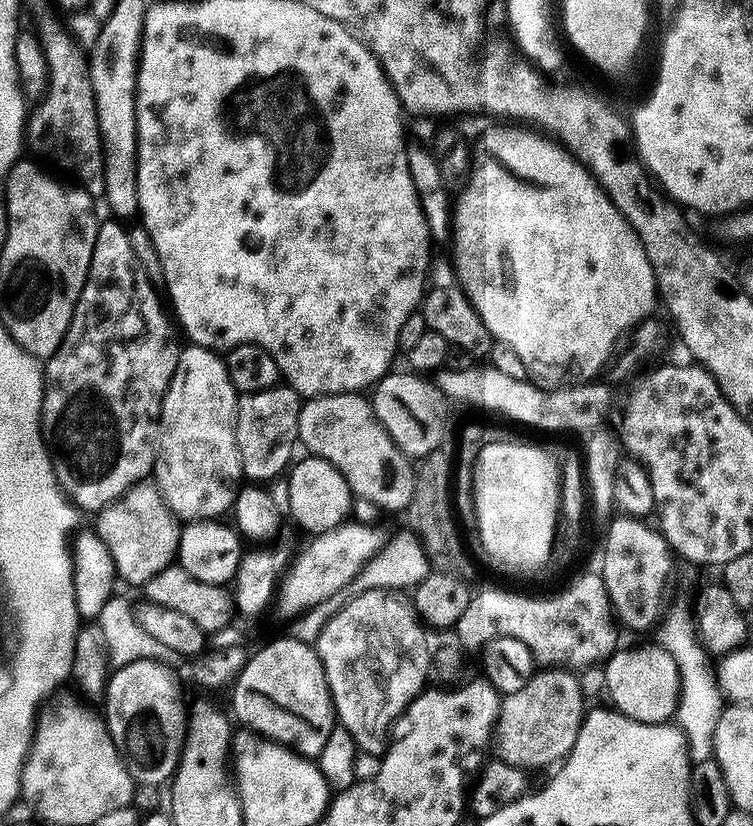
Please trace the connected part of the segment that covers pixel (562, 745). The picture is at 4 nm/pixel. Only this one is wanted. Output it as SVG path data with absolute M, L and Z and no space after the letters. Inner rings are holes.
M548 666L537 671L535 676L522 686L515 694L504 696L500 704L500 717L496 720L496 748L499 759L510 766L531 770L531 768L544 768L547 764L556 766L572 753L576 739L580 733L580 726L586 715L586 697L580 689L580 681L575 671L564 666Z

